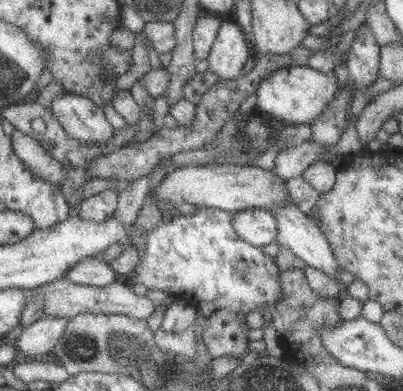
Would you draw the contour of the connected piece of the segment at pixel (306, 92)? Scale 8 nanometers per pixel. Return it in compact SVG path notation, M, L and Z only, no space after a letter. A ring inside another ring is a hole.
M305 64L299 66L279 65L273 74L259 81L255 92L257 95L255 111L268 114L290 129L298 125L311 126L313 120L317 120L317 116L327 110L327 104L333 98L337 98L339 92L341 92L341 88L339 88L333 72L317 72Z

